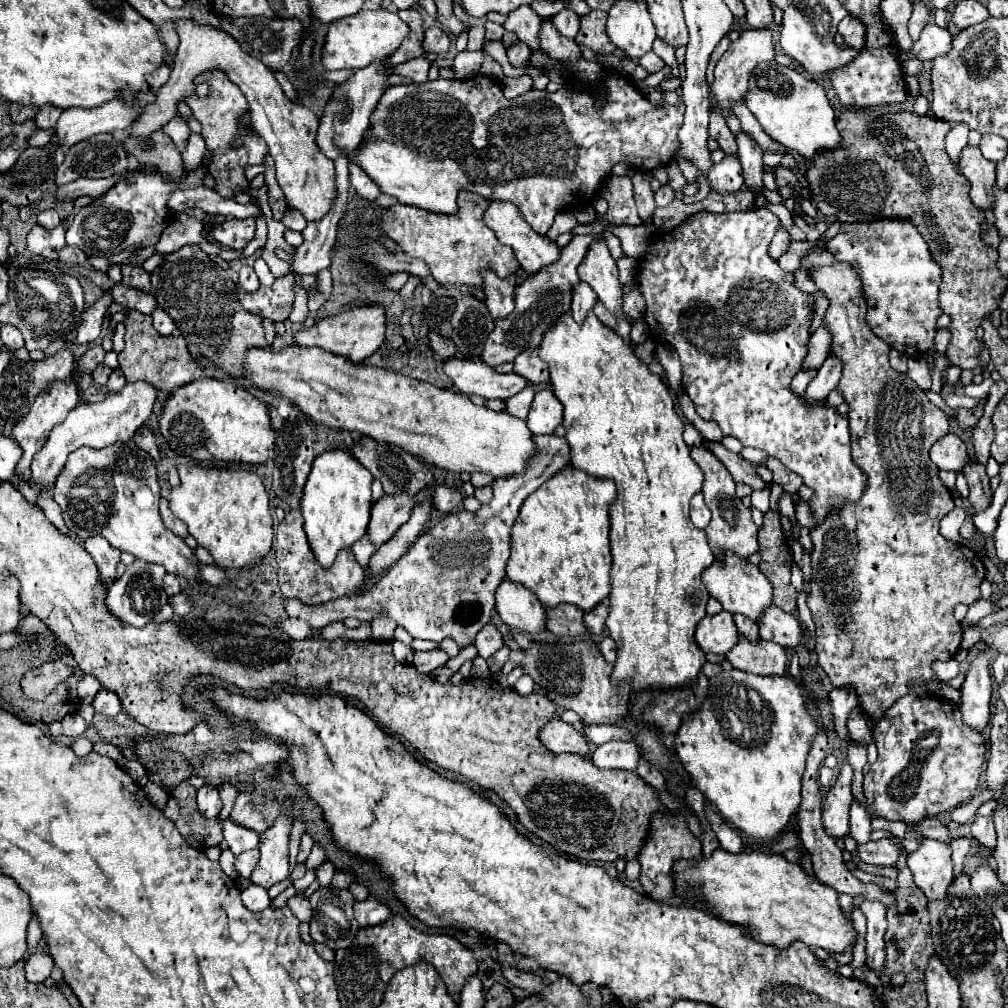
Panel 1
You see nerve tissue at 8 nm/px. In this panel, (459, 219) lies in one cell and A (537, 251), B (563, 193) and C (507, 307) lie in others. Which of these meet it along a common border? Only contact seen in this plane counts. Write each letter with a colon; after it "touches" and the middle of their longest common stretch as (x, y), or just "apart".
A: touches (498, 238)
B: touches (446, 213)
C: touches (494, 272)

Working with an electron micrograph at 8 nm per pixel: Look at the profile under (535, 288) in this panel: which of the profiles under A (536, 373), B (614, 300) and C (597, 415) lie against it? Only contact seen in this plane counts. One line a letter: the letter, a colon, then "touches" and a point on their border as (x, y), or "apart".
A: touches (523, 351)
B: touches (584, 258)
C: touches (550, 327)

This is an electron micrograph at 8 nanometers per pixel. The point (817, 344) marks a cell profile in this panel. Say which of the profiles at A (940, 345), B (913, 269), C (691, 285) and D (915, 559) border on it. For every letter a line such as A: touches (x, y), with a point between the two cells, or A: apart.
A: apart
B: apart
C: touches (806, 352)
D: touches (829, 337)

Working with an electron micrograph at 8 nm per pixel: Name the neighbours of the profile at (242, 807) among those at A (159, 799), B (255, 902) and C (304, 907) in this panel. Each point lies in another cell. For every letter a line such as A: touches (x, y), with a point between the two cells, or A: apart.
A: apart
B: apart
C: apart

